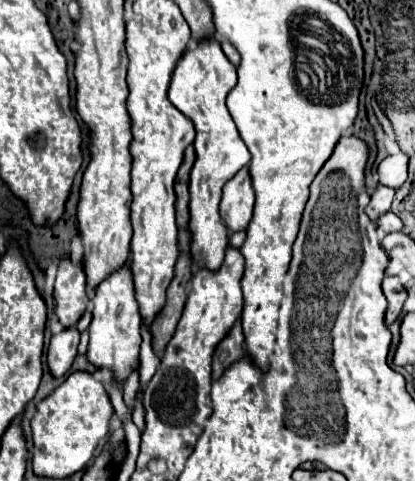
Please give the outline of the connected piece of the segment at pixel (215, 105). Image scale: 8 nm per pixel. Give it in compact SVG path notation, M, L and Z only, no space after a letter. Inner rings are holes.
M202 40L192 46L194 50L186 50L182 60L178 62L168 98L170 102L186 114L196 126L196 162L190 170L190 254L192 254L192 272L196 270L220 270L224 262L224 252L228 246L228 228L220 218L220 198L222 186L250 162L250 152L242 142L230 112L226 110L226 94L234 88L236 66L222 54L220 44L216 40Z

